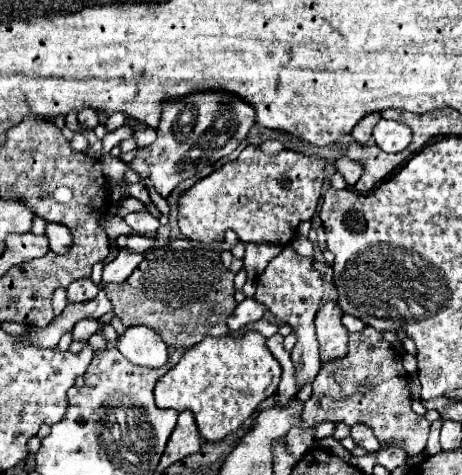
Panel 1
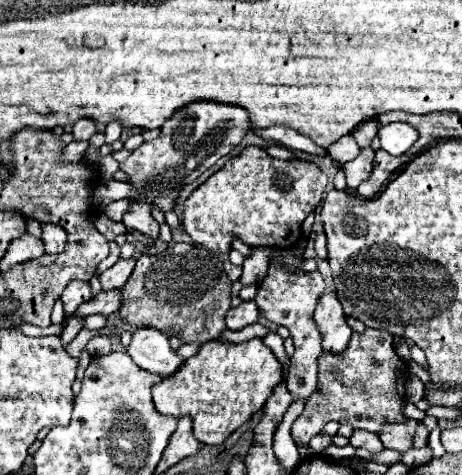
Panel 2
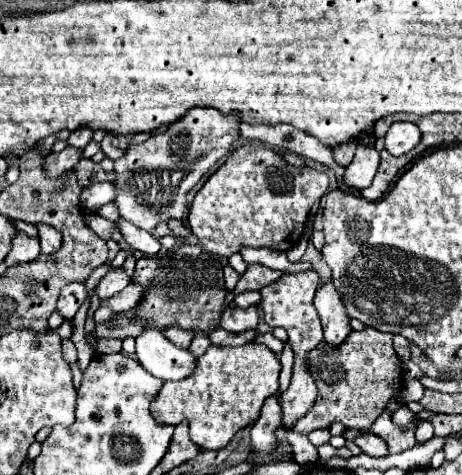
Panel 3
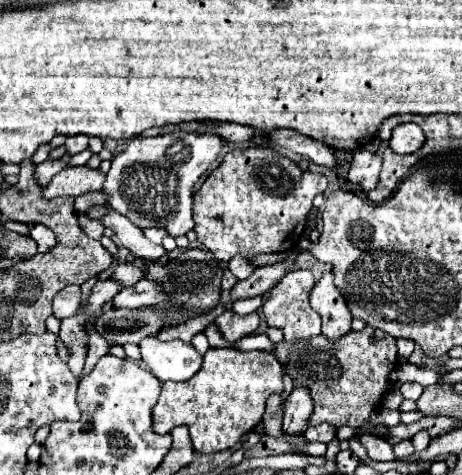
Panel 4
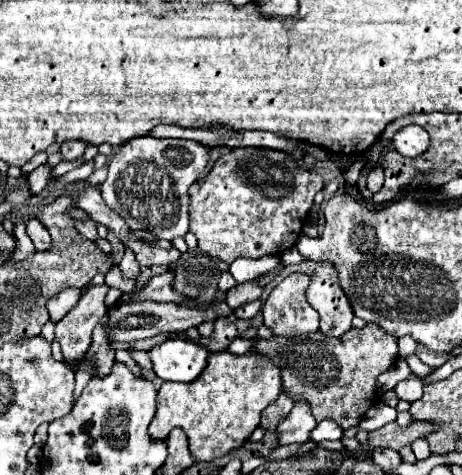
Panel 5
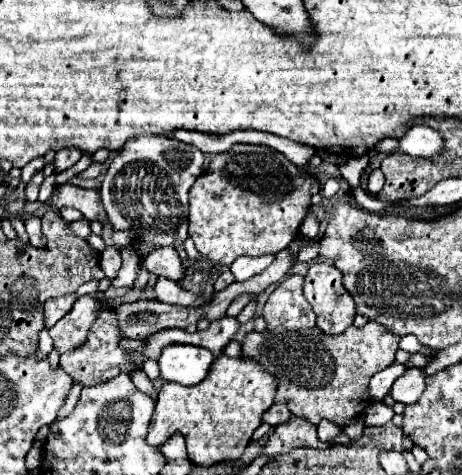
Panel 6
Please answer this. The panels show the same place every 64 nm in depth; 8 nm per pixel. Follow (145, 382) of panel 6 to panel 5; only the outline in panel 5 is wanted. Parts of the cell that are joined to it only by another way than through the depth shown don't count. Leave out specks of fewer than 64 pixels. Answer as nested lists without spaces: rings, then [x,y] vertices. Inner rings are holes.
[[[116,350],[115,358],[117,361],[125,364],[136,376],[143,376],[141,367],[134,361],[131,354],[127,350]]]

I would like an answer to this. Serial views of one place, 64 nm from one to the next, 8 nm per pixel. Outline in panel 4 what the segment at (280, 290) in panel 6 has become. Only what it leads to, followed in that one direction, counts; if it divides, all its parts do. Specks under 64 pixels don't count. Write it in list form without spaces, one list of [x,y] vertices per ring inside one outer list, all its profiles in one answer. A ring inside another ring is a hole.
[[[310,270],[288,272],[270,290],[268,300],[262,306],[264,316],[266,316],[266,324],[282,330],[284,332],[284,340],[288,340],[288,342],[310,340],[312,336],[318,336],[320,334],[320,316],[310,308],[310,302],[308,302],[308,294],[310,294],[310,290],[312,290],[314,284],[316,284],[316,280],[314,280],[314,276],[312,276]]]

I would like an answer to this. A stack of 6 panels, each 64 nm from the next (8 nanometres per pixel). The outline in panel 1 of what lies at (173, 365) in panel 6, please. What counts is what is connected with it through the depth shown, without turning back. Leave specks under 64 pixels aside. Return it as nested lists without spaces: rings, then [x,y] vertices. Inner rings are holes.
[[[130,326],[122,338],[118,338],[118,350],[138,366],[162,368],[168,364],[168,346],[156,330],[146,326]]]

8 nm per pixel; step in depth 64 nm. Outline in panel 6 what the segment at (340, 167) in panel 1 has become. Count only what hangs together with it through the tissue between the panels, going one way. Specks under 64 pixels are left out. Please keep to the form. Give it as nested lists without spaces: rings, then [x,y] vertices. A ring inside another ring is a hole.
[[[376,168],[376,170],[372,170],[370,176],[368,176],[368,192],[378,194],[378,192],[382,190],[382,186],[384,186],[384,174],[382,174],[380,168]]]

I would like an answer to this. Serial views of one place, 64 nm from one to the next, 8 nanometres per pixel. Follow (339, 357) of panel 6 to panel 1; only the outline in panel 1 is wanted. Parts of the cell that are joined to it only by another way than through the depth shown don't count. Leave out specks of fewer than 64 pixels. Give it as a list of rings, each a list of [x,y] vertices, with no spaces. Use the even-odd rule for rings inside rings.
[[[366,326],[362,332],[350,334],[350,348],[348,354],[340,360],[322,364],[320,374],[316,376],[314,384],[312,384],[312,396],[306,400],[304,404],[304,420],[298,424],[298,428],[292,428],[292,432],[288,432],[286,440],[288,440],[288,448],[296,458],[302,458],[312,444],[314,438],[314,426],[320,422],[344,422],[346,426],[354,426],[354,424],[366,424],[368,428],[372,428],[372,432],[376,434],[376,438],[386,444],[386,442],[394,442],[396,446],[404,448],[408,452],[408,456],[416,456],[426,448],[426,440],[428,440],[428,432],[430,432],[430,422],[424,416],[418,416],[412,412],[410,404],[410,392],[408,392],[408,372],[402,366],[402,356],[384,340],[380,330],[374,330],[370,326]]]

